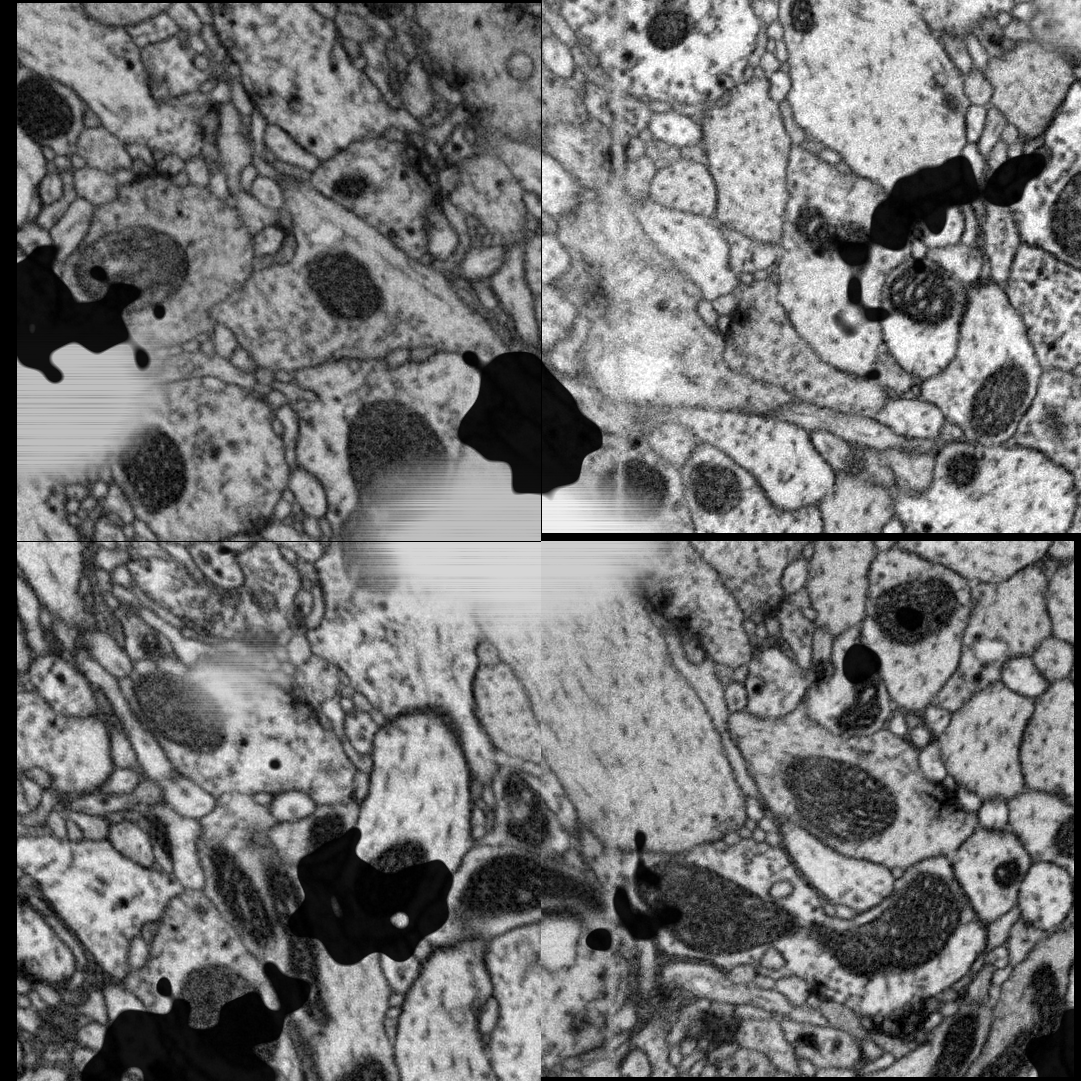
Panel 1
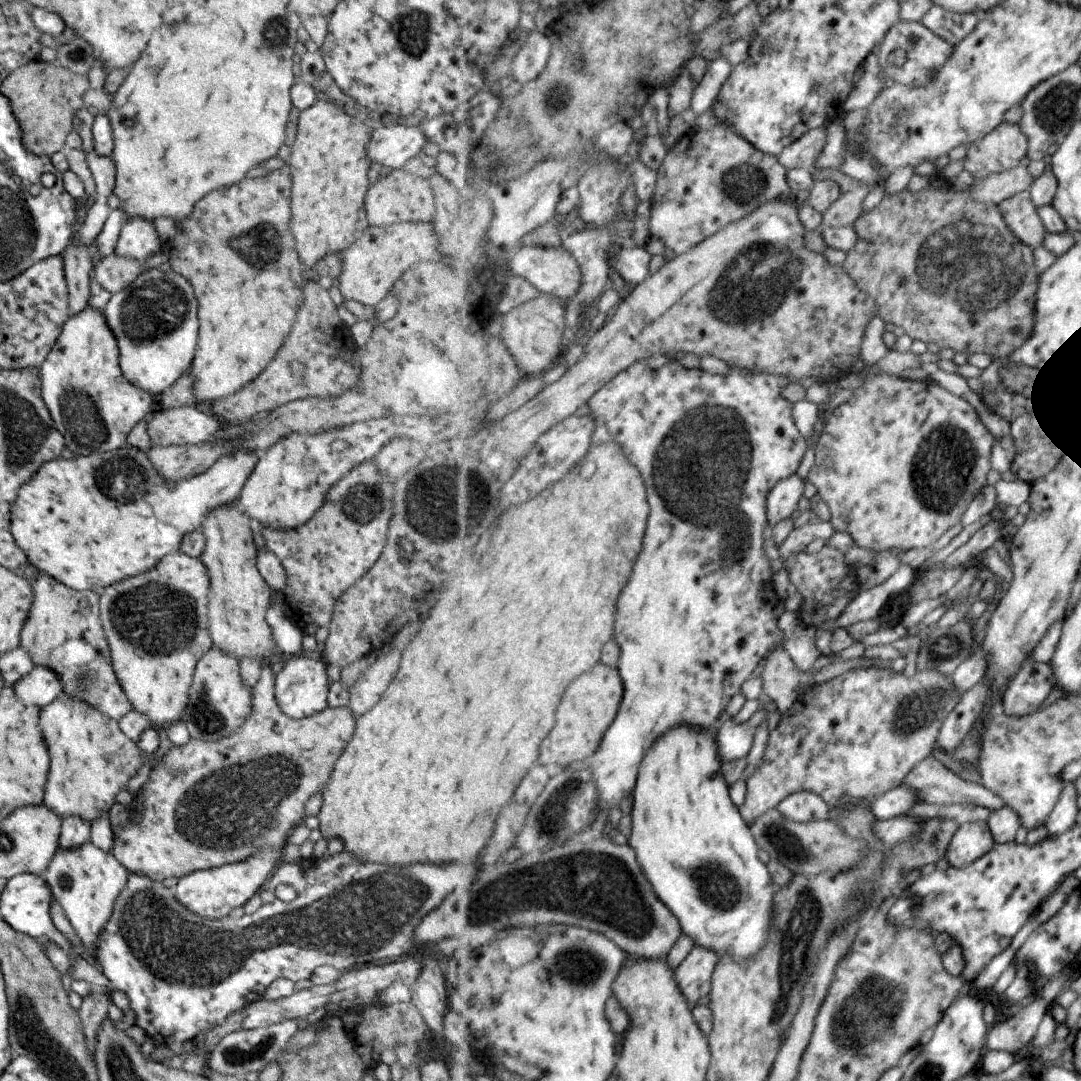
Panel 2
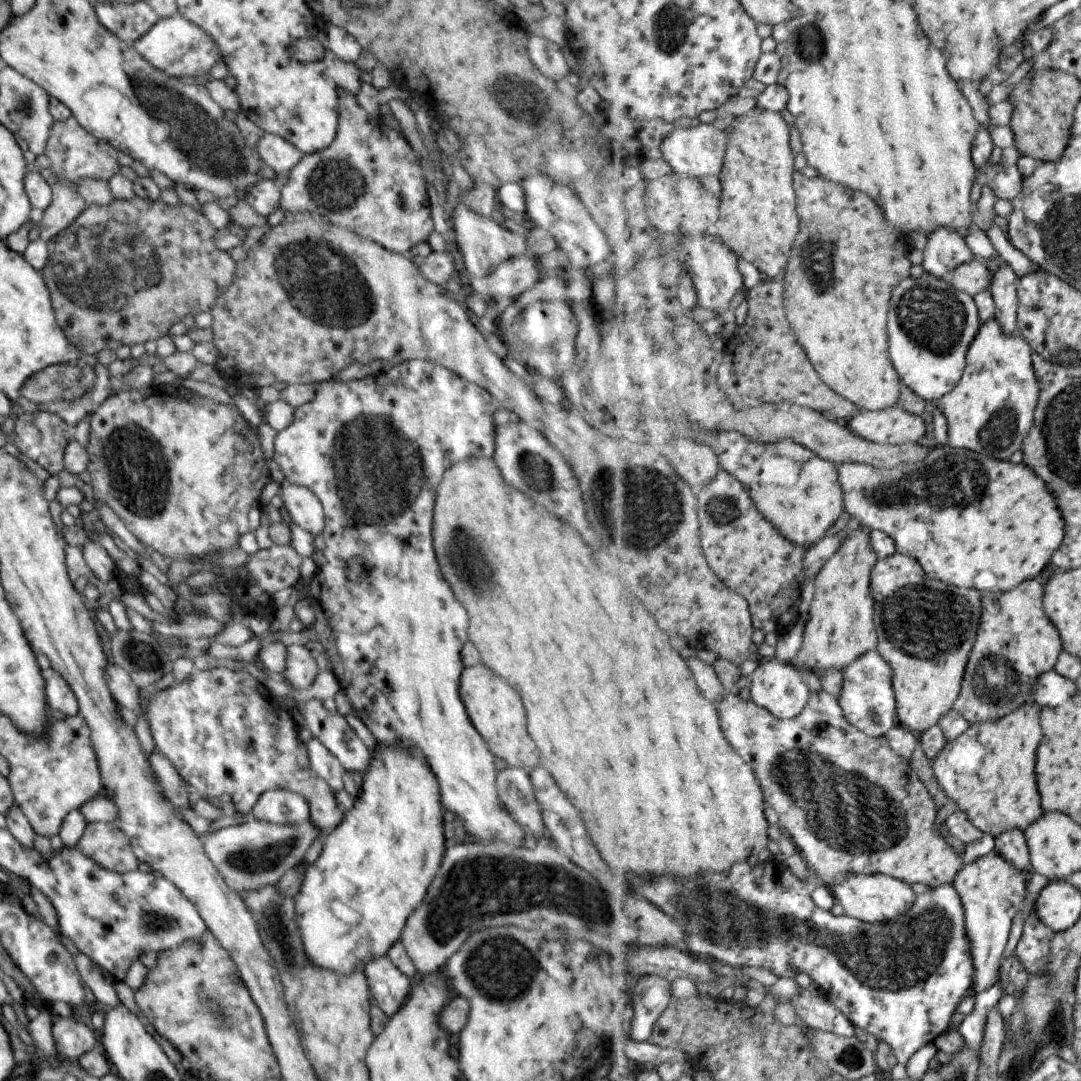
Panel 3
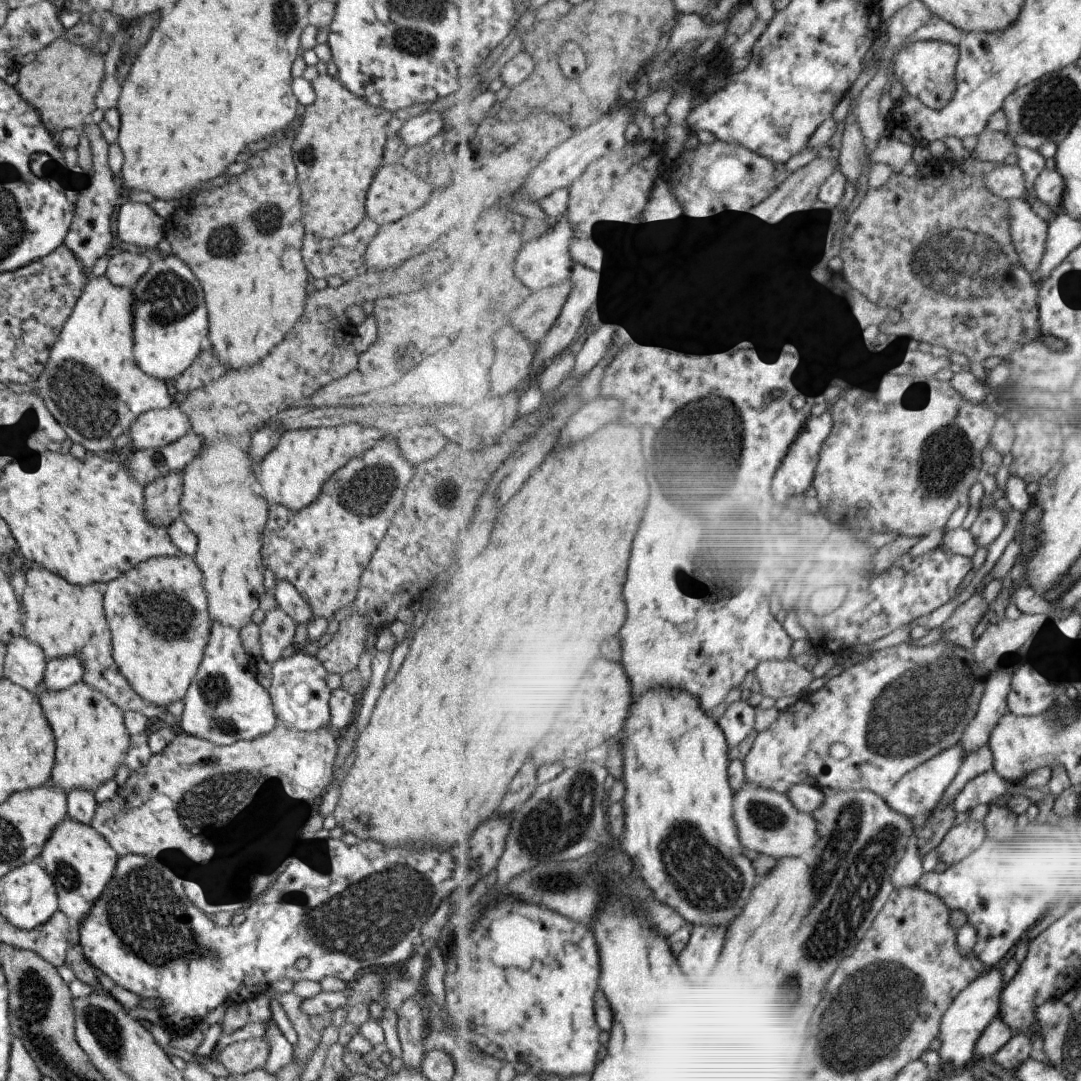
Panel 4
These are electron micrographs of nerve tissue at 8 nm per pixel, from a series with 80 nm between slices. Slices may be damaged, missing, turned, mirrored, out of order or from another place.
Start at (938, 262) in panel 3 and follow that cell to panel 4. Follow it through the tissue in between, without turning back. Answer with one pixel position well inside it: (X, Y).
(140, 227)

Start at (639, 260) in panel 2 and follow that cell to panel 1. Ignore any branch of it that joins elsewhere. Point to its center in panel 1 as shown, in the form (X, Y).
(478, 263)

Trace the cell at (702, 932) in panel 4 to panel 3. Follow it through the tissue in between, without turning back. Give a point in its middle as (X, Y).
(387, 986)

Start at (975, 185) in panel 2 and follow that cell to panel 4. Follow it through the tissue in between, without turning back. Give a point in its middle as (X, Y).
(1007, 181)

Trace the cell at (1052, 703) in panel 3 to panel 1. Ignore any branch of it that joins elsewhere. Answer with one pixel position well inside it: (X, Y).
(1020, 675)

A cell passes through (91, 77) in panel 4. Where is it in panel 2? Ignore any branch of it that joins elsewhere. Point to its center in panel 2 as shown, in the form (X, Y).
(43, 98)

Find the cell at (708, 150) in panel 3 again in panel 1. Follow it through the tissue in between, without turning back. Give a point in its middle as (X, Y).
(673, 128)

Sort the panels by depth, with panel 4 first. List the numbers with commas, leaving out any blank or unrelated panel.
4, 1, 2, 3

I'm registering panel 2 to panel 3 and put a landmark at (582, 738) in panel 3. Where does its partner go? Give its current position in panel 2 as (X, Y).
(498, 738)

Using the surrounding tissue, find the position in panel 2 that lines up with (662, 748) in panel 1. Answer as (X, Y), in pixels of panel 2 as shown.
(410, 753)

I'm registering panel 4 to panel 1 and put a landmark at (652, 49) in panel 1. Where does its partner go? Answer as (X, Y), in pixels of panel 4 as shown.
(429, 57)

